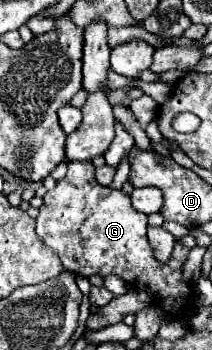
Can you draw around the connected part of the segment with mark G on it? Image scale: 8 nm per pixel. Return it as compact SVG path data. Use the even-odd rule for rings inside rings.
M90 161L68 163L66 177L44 195L44 205L36 217L36 233L42 237L44 245L60 255L60 261L68 271L82 277L116 275L134 289L152 295L156 299L154 303L160 305L166 299L192 299L194 287L182 279L190 249L184 247L182 241L176 241L170 259L160 263L146 237L148 217L132 209L130 197L124 191L96 185L94 169L96 167Z

